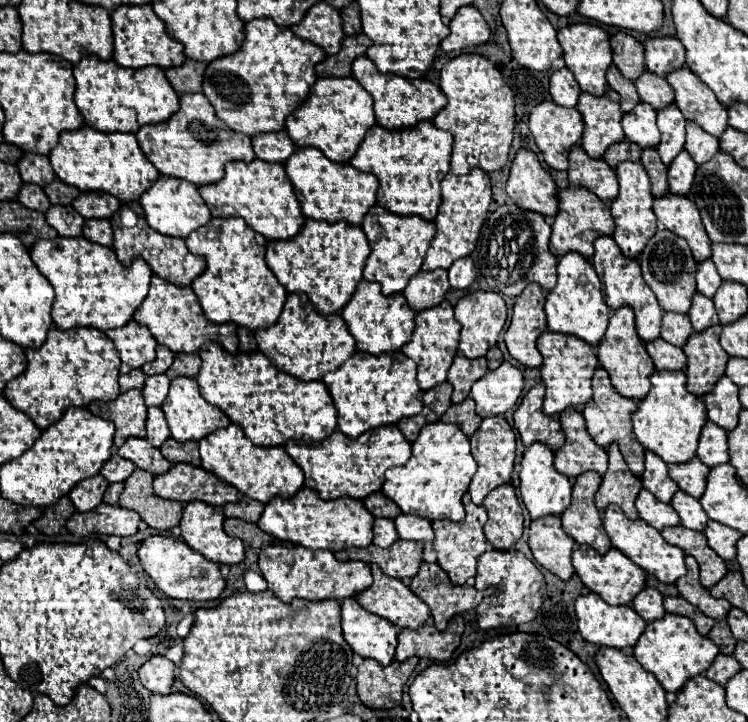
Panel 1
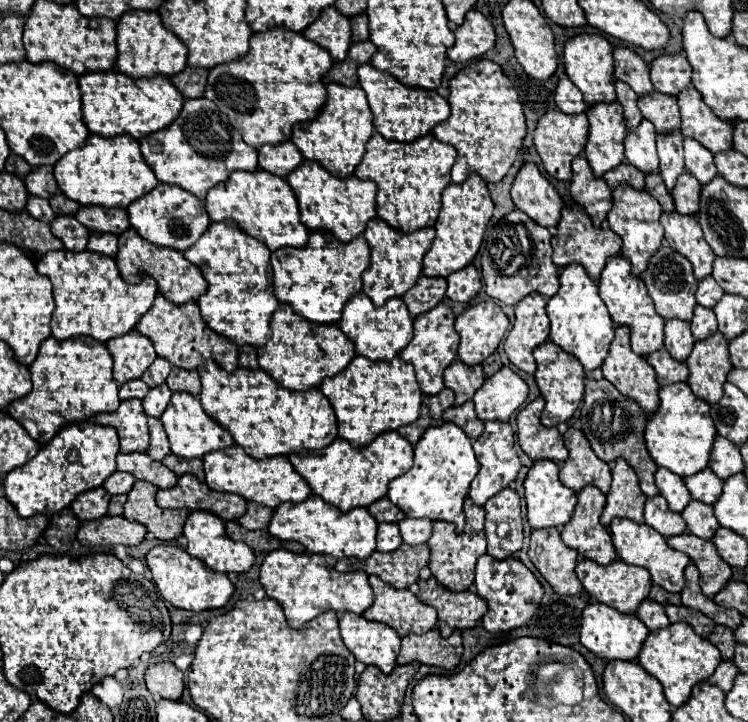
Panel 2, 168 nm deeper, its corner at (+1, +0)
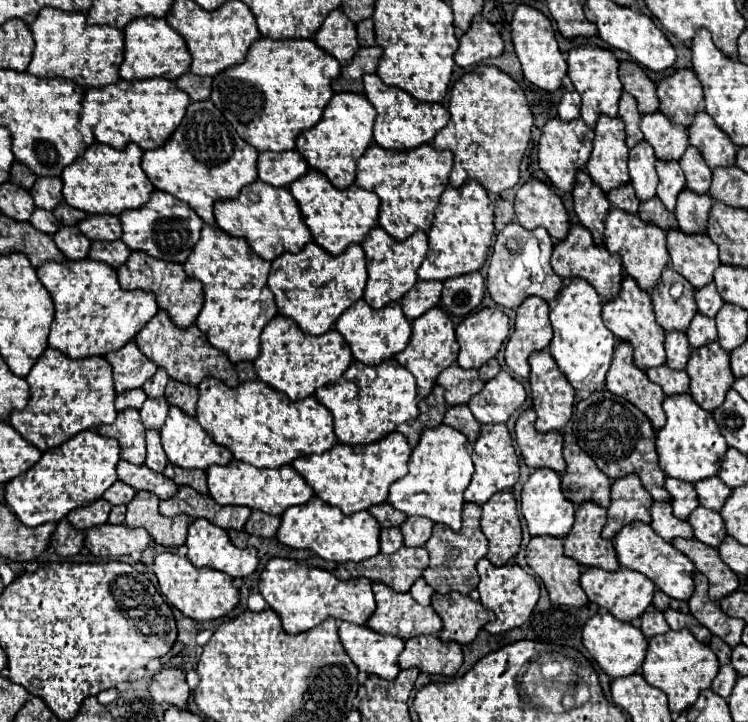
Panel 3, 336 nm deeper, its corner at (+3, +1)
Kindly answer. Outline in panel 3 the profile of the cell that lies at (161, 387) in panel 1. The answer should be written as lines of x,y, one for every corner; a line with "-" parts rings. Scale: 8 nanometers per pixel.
165,397
161,399
147,399
141,407
141,421
147,429
161,429
167,417
169,403

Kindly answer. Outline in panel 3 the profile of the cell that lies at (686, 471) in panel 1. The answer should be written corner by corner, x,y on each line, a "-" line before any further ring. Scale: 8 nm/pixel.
717,475
713,479
703,479
701,483
697,483
695,485
695,491
697,491
699,505
709,507
709,509
715,509
715,511
719,511
723,507
725,499
731,493
731,489

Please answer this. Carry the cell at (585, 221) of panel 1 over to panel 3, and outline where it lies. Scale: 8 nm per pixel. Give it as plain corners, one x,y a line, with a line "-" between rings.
571,225
567,237
553,247
551,265
553,265
553,271
563,279
581,277
581,279
589,281
603,299
611,299
619,291
619,283
621,283
621,275
623,275
619,255
609,253
607,247
603,247
603,245
595,245
589,229
583,225

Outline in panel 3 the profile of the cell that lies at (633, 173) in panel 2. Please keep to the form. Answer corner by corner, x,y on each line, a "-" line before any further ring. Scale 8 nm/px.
625,183
621,187
615,187
613,191
607,193
607,199
611,201
613,207
625,209
625,211
637,211
637,207
639,207
639,199
637,199
631,183

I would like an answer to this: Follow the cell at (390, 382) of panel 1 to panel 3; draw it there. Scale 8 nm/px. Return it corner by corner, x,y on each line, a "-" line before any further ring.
395,359
383,361
379,365
365,365
353,361
345,375
327,387
317,389
315,397
323,403
335,419
335,435
339,443
345,445
367,445
379,441
397,425
413,421
419,415
417,391
413,375
401,367

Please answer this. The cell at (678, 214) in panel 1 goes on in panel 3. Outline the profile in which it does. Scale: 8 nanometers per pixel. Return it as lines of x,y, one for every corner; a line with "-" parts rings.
669,229
667,249
671,255
671,267
695,289
701,289
713,281
713,271
721,261
717,257
717,245
713,245
705,233
685,235
679,229

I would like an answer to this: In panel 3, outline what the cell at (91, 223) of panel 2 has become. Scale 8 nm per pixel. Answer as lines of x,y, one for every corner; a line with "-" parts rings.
87,215
77,223
81,233
93,241
115,241
121,239
121,221
115,215

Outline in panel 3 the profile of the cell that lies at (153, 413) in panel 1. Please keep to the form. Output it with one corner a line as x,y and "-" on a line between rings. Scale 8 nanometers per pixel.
147,431
147,461
145,465
151,467
153,471
163,471
167,465
167,455
161,449
161,439
159,431

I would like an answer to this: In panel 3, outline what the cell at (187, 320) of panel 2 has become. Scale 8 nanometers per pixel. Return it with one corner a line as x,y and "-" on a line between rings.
157,311
157,315
137,333
135,337
137,347
153,361
157,367
163,367
171,379
177,379
187,385
199,385
203,377
217,377
225,385
235,387
239,383
237,373
233,369
233,363
223,351
217,351
209,341
207,335
193,323
191,327
177,327
173,321
169,321
167,311

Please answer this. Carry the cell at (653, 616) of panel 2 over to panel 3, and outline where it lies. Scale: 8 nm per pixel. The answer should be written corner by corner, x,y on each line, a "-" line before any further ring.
649,607
643,615
641,615
641,631
643,635
649,639
653,635
661,635
661,633
667,633
669,631
669,625
663,617
661,611
657,611
655,607

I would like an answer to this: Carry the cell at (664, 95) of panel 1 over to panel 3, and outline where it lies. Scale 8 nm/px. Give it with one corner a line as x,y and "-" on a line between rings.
655,111
653,115
643,115
641,131
659,159
681,159
689,145
685,127
669,123
669,117
661,115
661,111

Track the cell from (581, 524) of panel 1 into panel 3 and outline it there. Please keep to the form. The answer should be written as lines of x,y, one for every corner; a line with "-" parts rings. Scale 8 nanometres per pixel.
581,503
575,511
575,525
565,541
565,555
573,557
585,567
599,567
605,571
617,571
619,561
613,541
601,537
601,529
607,521
607,509
597,503

